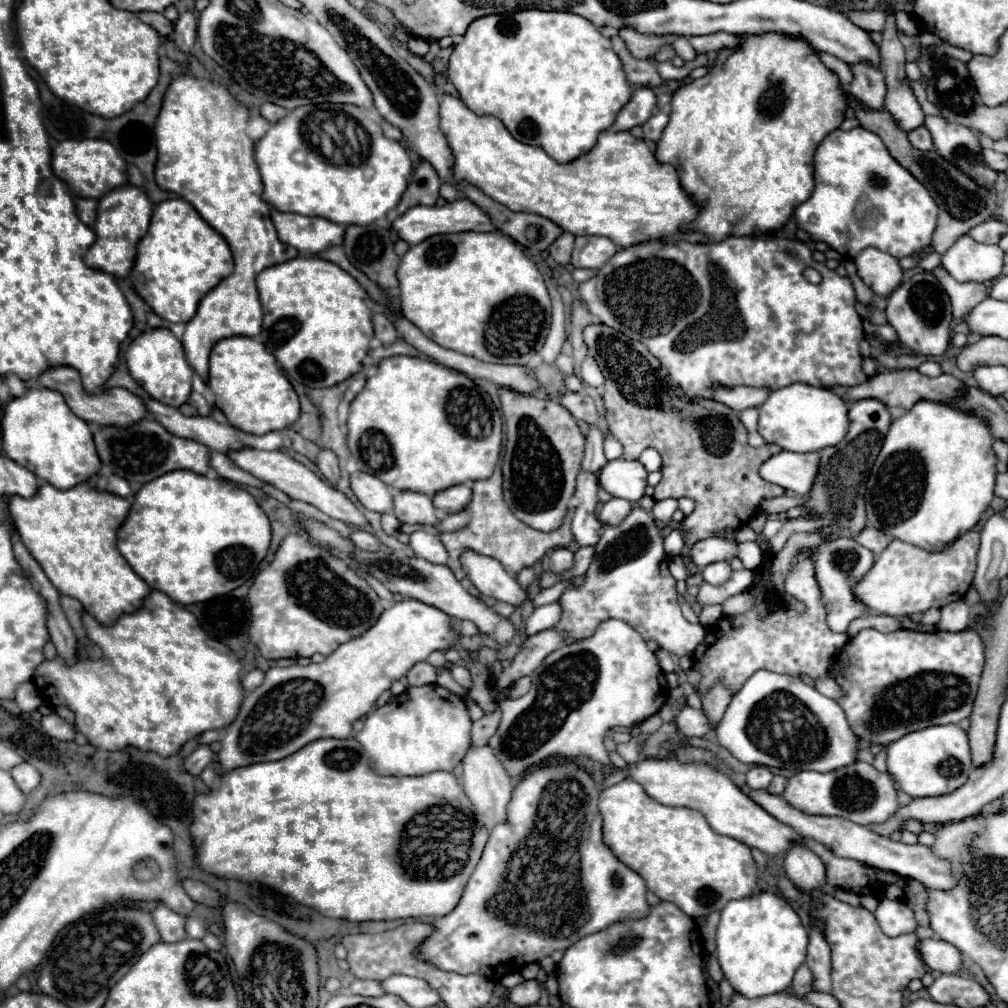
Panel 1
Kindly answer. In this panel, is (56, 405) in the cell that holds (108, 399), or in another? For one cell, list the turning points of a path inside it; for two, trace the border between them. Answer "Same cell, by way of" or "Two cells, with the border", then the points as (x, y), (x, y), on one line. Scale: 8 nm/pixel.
Two cells, with the border (38, 386), (61, 392), (70, 410), (92, 427)

